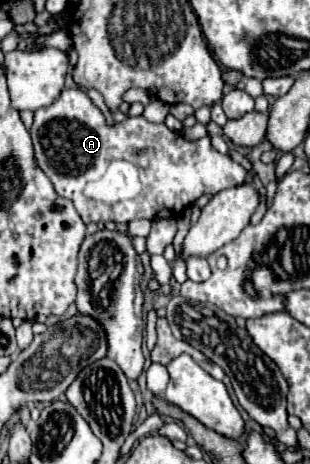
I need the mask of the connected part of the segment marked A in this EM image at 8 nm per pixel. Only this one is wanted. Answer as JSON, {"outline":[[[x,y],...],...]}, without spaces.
{"outline":[[[64,88],[54,104],[36,110],[30,134],[40,170],[50,178],[54,190],[62,198],[74,202],[80,218],[86,224],[108,220],[126,224],[138,218],[180,218],[180,214],[202,194],[216,194],[224,188],[238,186],[246,180],[248,174],[246,168],[234,162],[230,156],[224,156],[214,150],[208,136],[190,142],[182,134],[168,130],[166,124],[152,124],[144,116],[130,116],[116,126],[108,126],[104,114],[80,88]]]}

